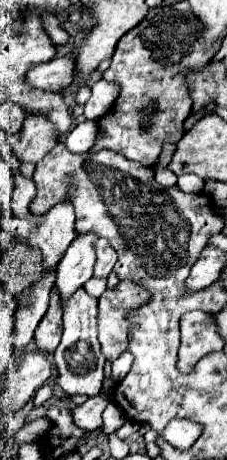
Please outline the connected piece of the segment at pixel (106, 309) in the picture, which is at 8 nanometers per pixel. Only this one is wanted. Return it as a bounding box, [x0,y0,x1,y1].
[99,279,151,361]

